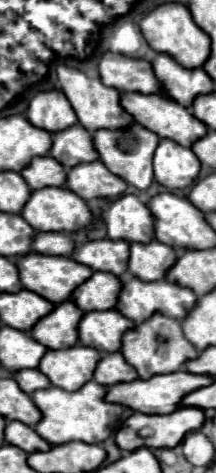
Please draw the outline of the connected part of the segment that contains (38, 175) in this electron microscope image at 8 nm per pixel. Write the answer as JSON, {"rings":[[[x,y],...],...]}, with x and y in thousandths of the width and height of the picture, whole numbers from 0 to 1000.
{"rings":[[[157,332],[130,353],[93,366],[139,400],[194,400],[194,395],[287,395],[306,383],[306,357],[250,340],[250,332]]]}

